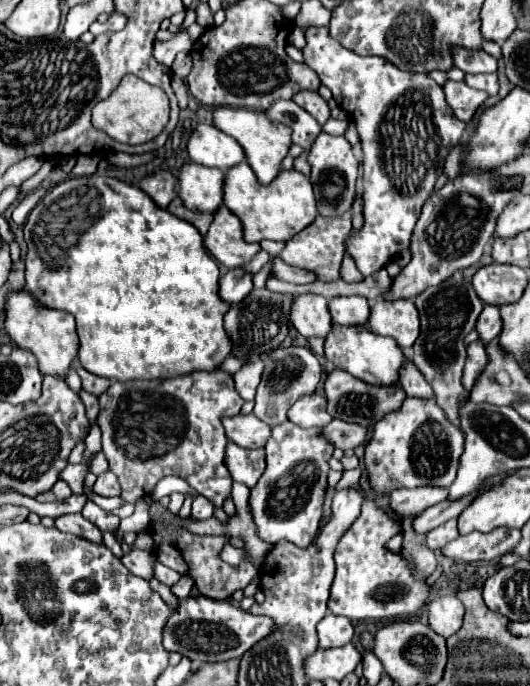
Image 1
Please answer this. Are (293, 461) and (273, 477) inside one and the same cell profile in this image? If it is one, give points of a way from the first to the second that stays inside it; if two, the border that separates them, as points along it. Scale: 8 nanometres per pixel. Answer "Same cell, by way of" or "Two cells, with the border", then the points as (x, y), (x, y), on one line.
Same cell, by way of (282, 467)

